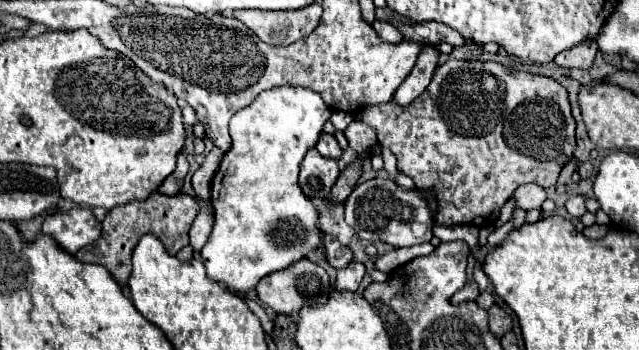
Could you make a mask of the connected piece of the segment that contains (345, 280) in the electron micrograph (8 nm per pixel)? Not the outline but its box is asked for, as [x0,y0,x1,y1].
[336,264,366,292]

